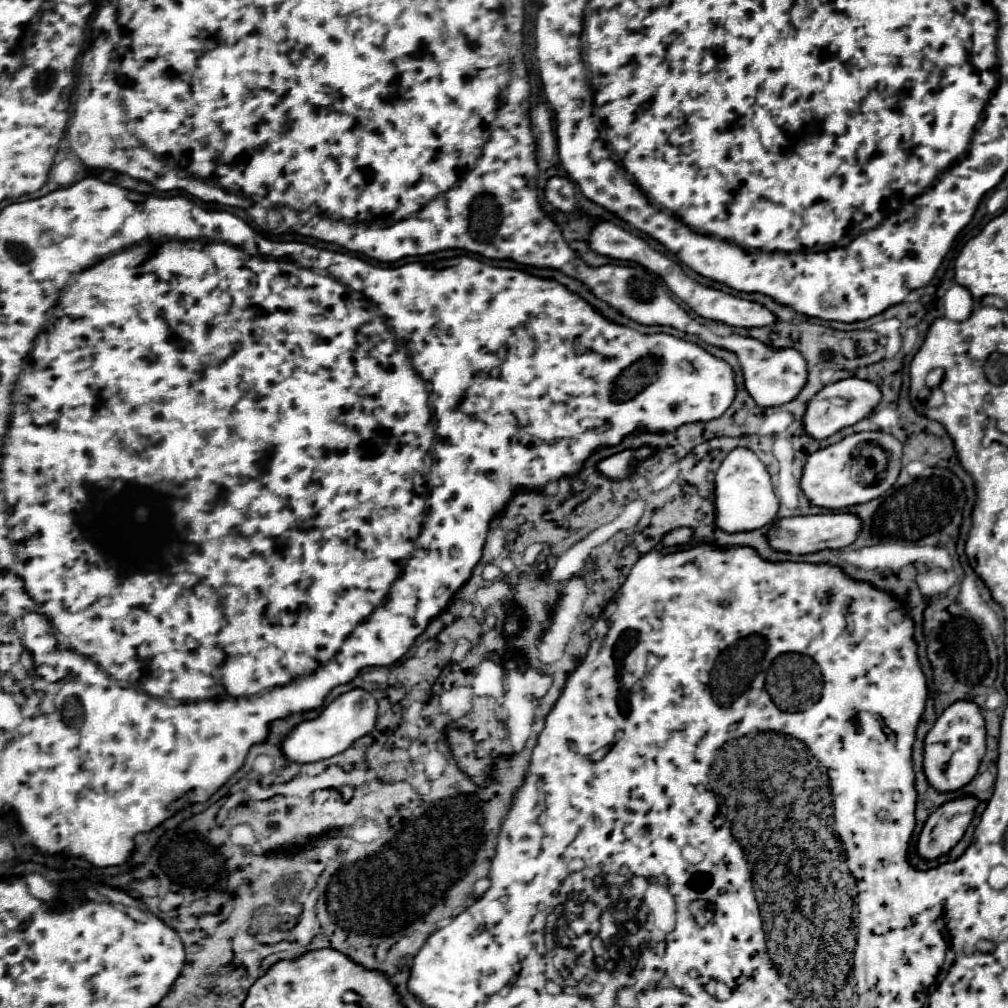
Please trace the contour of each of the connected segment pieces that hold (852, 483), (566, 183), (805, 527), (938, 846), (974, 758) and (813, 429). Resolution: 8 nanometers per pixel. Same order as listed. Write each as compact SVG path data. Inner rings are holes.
M884 431L854 433L842 441L810 455L800 479L806 497L828 509L844 509L872 501L886 493L898 479L902 467L902 443Z
M552 177L545 187L545 198L563 213L576 211L574 183L565 177Z
M820 513L820 515L804 515L804 517L788 517L780 519L768 533L770 545L778 551L804 555L820 549L842 549L856 541L862 531L862 519L856 513Z
M964 795L960 799L940 805L926 821L918 837L918 853L924 859L936 859L946 855L964 835L970 825L978 799L974 795Z
M968 699L952 703L934 723L924 741L924 773L938 791L956 791L972 781L986 753L986 721L982 709Z
M850 377L850 379L842 379L836 381L832 385L826 385L810 403L806 409L806 415L802 419L806 433L810 433L810 437L814 439L826 439L830 435L834 435L836 431L854 425L858 421L862 421L864 417L868 417L874 407L880 403L882 393L880 387L872 381L866 379L858 379L858 377Z

